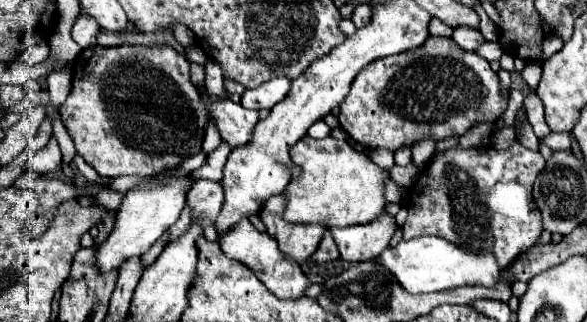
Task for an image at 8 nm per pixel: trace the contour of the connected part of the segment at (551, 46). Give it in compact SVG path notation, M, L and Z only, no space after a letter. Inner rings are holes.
M555 34L547 36L544 39L542 45L543 49L542 57L539 60L533 62L541 65L545 60L547 60L553 54L561 50L562 47L563 47L563 41L559 36Z

